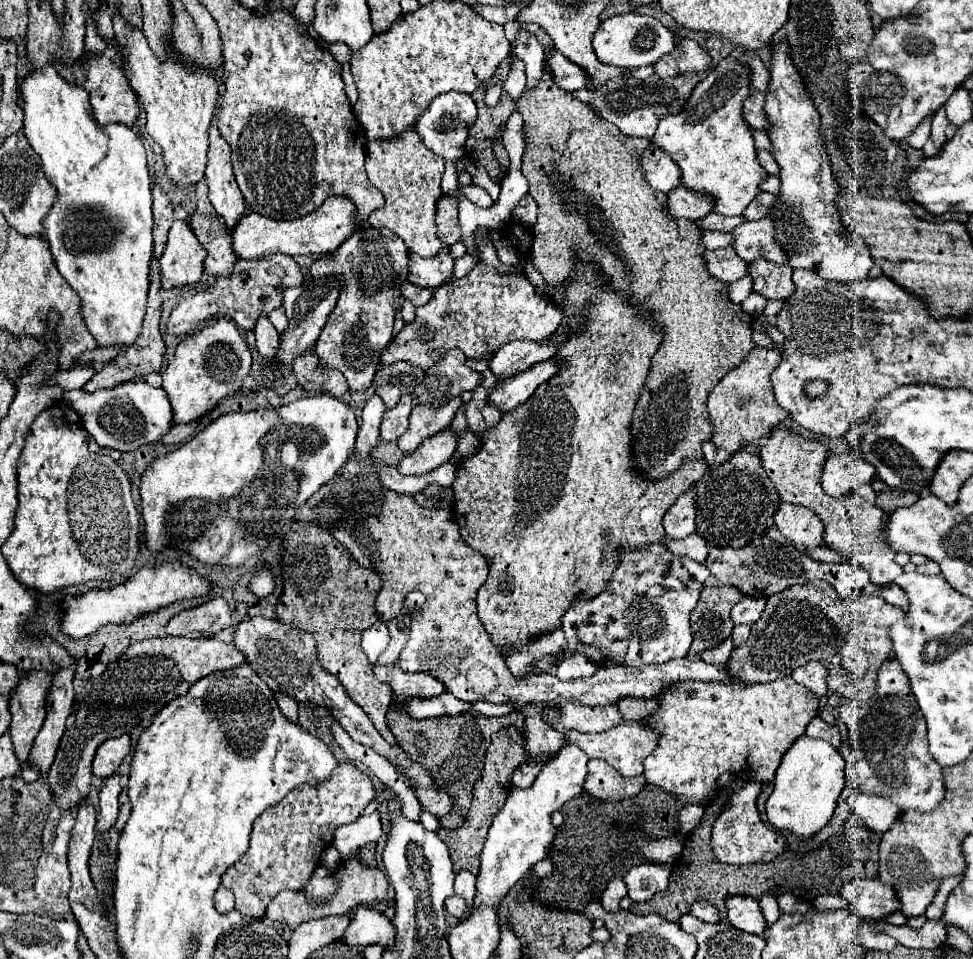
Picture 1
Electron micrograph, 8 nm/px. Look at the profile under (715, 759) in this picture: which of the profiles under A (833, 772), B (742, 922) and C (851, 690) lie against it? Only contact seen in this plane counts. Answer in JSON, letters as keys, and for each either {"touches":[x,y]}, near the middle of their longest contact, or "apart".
{"A":{"touches":[784,754]},"B":"apart","C":{"touches":[762,682]}}

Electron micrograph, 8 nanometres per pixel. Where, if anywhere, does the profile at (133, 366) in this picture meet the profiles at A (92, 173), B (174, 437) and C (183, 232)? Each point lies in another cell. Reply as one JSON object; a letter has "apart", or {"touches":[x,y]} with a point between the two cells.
{"A":{"touches":[146,308]},"B":"apart","C":{"touches":[160,274]}}

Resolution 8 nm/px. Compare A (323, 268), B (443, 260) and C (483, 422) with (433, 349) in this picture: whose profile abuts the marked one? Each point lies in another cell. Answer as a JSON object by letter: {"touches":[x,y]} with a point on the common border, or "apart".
{"A":{"touches":[384,350]},"B":{"touches":[440,285]},"C":{"touches":[480,357]}}

